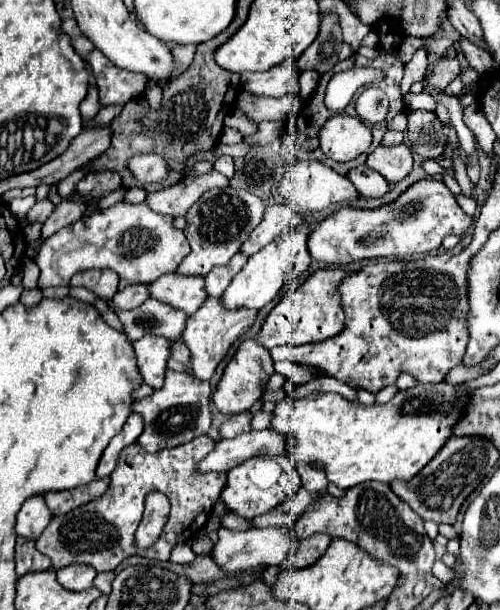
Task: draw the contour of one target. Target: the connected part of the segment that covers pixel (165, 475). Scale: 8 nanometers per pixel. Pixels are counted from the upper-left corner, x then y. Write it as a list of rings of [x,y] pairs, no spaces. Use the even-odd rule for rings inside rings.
[[[209,436],[195,438],[193,442],[175,448],[163,448],[153,454],[141,450],[137,442],[123,448],[119,454],[119,464],[111,474],[109,490],[101,498],[83,504],[69,514],[53,516],[49,526],[35,540],[37,550],[51,558],[53,570],[61,570],[69,564],[89,564],[97,572],[105,572],[115,570],[123,558],[133,554],[167,562],[173,546],[179,540],[191,540],[197,534],[199,528],[195,520],[203,520],[205,524],[205,518],[209,518],[209,512],[225,486],[225,472],[197,472],[195,468],[213,448],[215,440]],[[151,490],[157,490],[169,498],[171,514],[159,540],[149,548],[137,548],[135,530],[143,512],[143,500]]]

